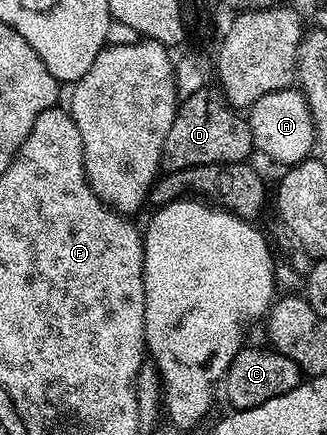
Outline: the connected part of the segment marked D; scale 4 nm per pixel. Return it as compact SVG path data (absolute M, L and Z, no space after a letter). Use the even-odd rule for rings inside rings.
M207 86L179 103L176 118L172 118L172 130L168 130L168 138L164 138L162 168L178 172L193 164L246 162L251 159L250 152L254 151L249 119L239 109L230 106L221 87Z

